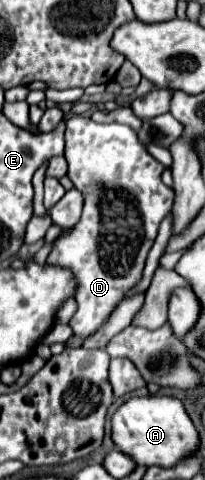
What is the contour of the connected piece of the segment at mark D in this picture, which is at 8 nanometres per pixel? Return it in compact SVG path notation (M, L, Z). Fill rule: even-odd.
M71 116L67 120L67 130L65 130L65 158L67 158L67 176L73 182L77 190L83 192L85 204L83 204L83 216L81 220L73 226L63 230L55 242L53 250L47 256L49 266L61 266L71 270L71 274L77 280L75 286L75 302L77 302L77 312L69 320L69 326L73 328L75 336L87 338L91 332L95 332L107 316L115 310L115 306L123 300L123 296L139 282L147 252L151 250L159 224L161 220L171 212L171 188L167 188L161 182L163 174L163 164L157 162L145 146L137 140L137 134L133 128L125 124L97 124L85 116ZM103 190L113 190L113 218L107 218L109 232L103 228L103 214L101 214L101 200L103 200Z

